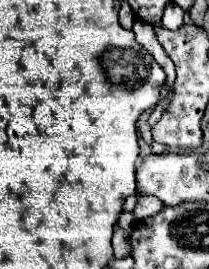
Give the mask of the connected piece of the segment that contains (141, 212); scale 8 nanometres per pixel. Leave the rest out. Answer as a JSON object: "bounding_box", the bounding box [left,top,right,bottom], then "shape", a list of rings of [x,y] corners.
{"bounding_box":[133,196,163,220],"shape":[[[139,196],[139,202],[137,202],[133,214],[135,214],[137,220],[145,220],[145,218],[157,214],[161,208],[163,208],[163,204],[157,198],[153,198],[153,196]]]}

